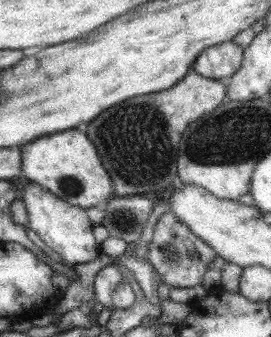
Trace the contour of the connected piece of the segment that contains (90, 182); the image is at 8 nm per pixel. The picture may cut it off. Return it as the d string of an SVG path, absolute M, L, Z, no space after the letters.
M68 131L52 137L42 137L40 141L32 141L32 145L24 145L24 171L31 182L43 185L57 197L72 204L90 209L105 206L116 197L116 184L108 167L102 161L102 153L96 143L84 131Z

